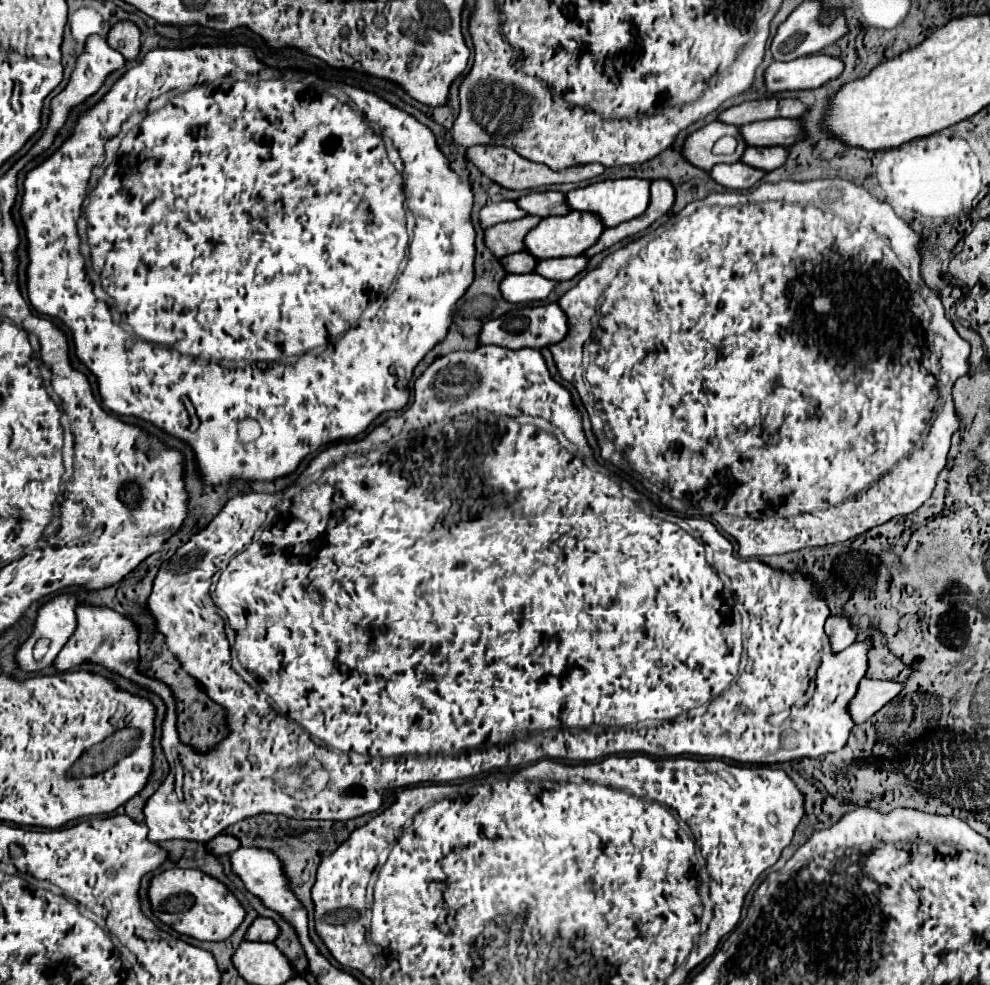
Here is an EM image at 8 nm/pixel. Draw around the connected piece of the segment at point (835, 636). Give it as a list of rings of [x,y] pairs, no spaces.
[[[835,616],[827,618],[825,634],[829,636],[829,644],[831,644],[833,654],[837,654],[837,652],[845,650],[847,646],[851,646],[857,638],[853,626],[849,626],[845,618],[835,618]]]

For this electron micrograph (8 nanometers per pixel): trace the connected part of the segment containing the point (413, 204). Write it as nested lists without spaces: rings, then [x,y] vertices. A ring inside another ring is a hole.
[[[195,46],[189,50],[151,50],[139,66],[127,70],[125,76],[121,76],[121,80],[115,82],[115,86],[109,90],[109,94],[105,94],[105,98],[97,106],[93,106],[91,110],[87,110],[81,116],[79,124],[73,130],[73,136],[51,158],[47,158],[43,164],[39,164],[37,168],[33,168],[27,174],[23,206],[21,206],[23,224],[25,224],[27,240],[29,240],[27,292],[29,292],[29,300],[31,300],[33,308],[39,314],[45,314],[51,318],[61,318],[63,324],[73,332],[75,354],[97,376],[103,404],[119,416],[141,418],[145,422],[151,422],[151,424],[163,428],[165,432],[173,434],[176,438],[187,440],[197,454],[201,478],[207,484],[223,484],[223,482],[229,482],[233,478],[275,480],[275,478],[287,476],[299,466],[299,462],[307,454],[311,454],[311,452],[319,450],[321,446],[335,442],[339,438],[359,436],[385,410],[401,410],[409,400],[407,384],[413,376],[413,368],[419,364],[419,360],[435,344],[442,341],[447,335],[447,330],[451,326],[451,312],[453,312],[457,300],[465,294],[465,290],[473,282],[473,260],[475,260],[475,244],[473,244],[475,242],[475,230],[471,226],[471,206],[473,206],[471,186],[467,182],[461,182],[459,176],[449,168],[447,158],[437,148],[433,132],[427,126],[419,124],[413,116],[397,110],[395,106],[385,104],[379,96],[371,96],[371,92],[363,92],[359,88],[349,88],[349,104],[357,106],[357,110],[371,124],[377,124],[381,128],[381,134],[385,138],[391,138],[393,146],[399,150],[401,160],[403,160],[403,180],[401,180],[401,174],[395,170],[395,166],[387,158],[381,136],[349,104],[341,104],[335,96],[319,94],[317,90],[313,90],[311,86],[307,86],[303,82],[269,80],[269,82],[257,82],[257,84],[255,82],[211,84],[211,82],[217,82],[225,76],[233,76],[233,74],[241,74],[241,72],[245,72],[247,76],[259,72],[259,68],[253,68],[253,52],[245,46],[229,46],[229,48],[227,46],[219,46],[219,48]],[[175,88],[191,88],[191,90],[175,96],[171,100],[171,104],[167,104],[165,108],[149,112],[145,116],[145,120],[139,124],[139,128],[131,130],[123,138],[123,144],[119,148],[119,154],[123,154],[123,156],[119,158],[117,164],[111,164],[105,168],[103,178],[89,192],[91,202],[85,208],[85,216],[89,220],[87,236],[89,236],[91,254],[93,254],[91,256],[93,268],[99,272],[105,292],[117,300],[117,308],[121,314],[125,314],[127,324],[133,326],[137,336],[131,336],[131,334],[123,332],[123,328],[117,322],[113,322],[111,312],[107,312],[107,304],[103,300],[99,300],[93,292],[93,284],[91,284],[87,270],[85,270],[85,258],[79,252],[81,238],[77,232],[77,220],[83,212],[83,200],[87,198],[87,188],[89,188],[89,180],[93,176],[93,168],[103,164],[103,156],[105,156],[103,144],[109,138],[117,136],[117,130],[121,128],[123,122],[127,122],[131,118],[133,112],[143,110],[151,100],[155,100],[161,94],[165,94],[167,90],[175,90]],[[403,186],[405,186],[405,194],[409,196],[407,206],[415,216],[415,228],[413,228],[413,238],[408,248],[407,266],[397,277],[395,290],[387,296],[387,300],[381,306],[381,310],[377,312],[377,316],[373,320],[357,322],[361,318],[363,310],[367,308],[367,304],[371,300],[375,300],[381,290],[391,286],[391,282],[397,274],[397,268],[405,256],[405,248],[407,248],[409,238],[407,238],[407,228],[405,228]],[[447,236],[449,236],[449,244],[453,246],[453,240],[455,240],[457,248],[447,248]],[[291,356],[297,356],[297,360],[295,362],[289,360]],[[237,360],[249,360],[255,364],[245,364],[245,366],[229,364],[229,362],[237,362]],[[187,397],[193,403],[193,408],[197,408],[195,414],[199,418],[199,428],[194,431],[189,430],[189,426],[191,426],[189,412],[185,410],[185,404],[183,404],[183,398]],[[353,406],[361,406],[359,418],[351,414],[351,412],[355,412],[355,410],[351,410]],[[242,418],[255,418],[261,426],[261,436],[247,446],[247,454],[237,454],[236,425]]]

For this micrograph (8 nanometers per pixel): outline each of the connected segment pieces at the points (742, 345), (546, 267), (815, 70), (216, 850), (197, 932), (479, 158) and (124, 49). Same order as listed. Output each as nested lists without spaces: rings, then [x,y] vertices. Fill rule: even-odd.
[[[833,178],[833,180],[809,180],[809,181],[807,181],[807,182],[797,182],[797,181],[793,181],[793,180],[783,180],[783,181],[780,181],[780,182],[778,182],[778,183],[766,183],[766,182],[763,182],[763,183],[761,183],[761,184],[759,184],[759,186],[757,186],[757,188],[755,188],[755,190],[753,190],[753,192],[749,192],[749,193],[747,193],[747,194],[737,194],[737,192],[725,192],[725,194],[711,194],[711,196],[707,196],[707,198],[705,198],[705,200],[704,200],[704,199],[703,199],[703,200],[698,200],[698,201],[694,201],[694,202],[692,202],[692,203],[690,203],[690,204],[688,204],[688,205],[687,205],[687,206],[686,206],[686,207],[685,207],[685,208],[684,208],[684,209],[683,209],[683,210],[681,210],[681,212],[679,212],[679,213],[678,213],[678,214],[677,214],[677,215],[676,215],[676,216],[675,216],[675,217],[673,217],[673,220],[667,220],[667,222],[665,222],[665,224],[661,224],[661,226],[659,226],[659,228],[657,228],[657,230],[653,230],[653,232],[651,232],[651,234],[647,234],[647,236],[643,236],[643,238],[637,238],[637,240],[635,240],[635,242],[631,242],[631,244],[627,244],[627,246],[625,246],[625,248],[619,248],[619,250],[617,250],[617,252],[611,252],[611,254],[609,254],[609,256],[605,256],[605,258],[603,258],[603,262],[601,262],[601,264],[599,264],[599,266],[597,266],[597,268],[593,268],[593,270],[589,270],[589,272],[587,272],[587,276],[583,276],[583,278],[581,278],[581,280],[579,280],[579,282],[577,282],[577,286],[575,286],[575,288],[569,288],[569,290],[567,290],[567,292],[565,292],[565,294],[563,294],[563,296],[561,296],[561,298],[559,298],[559,300],[557,300],[557,304],[559,304],[559,306],[561,306],[561,310],[563,310],[563,312],[565,312],[565,314],[567,314],[567,322],[569,322],[569,332],[567,332],[567,336],[565,336],[565,338],[563,338],[563,340],[561,340],[561,342],[557,342],[557,344],[551,344],[551,346],[549,346],[549,350],[551,350],[551,354],[553,354],[553,360],[555,360],[555,366],[557,366],[557,370],[559,370],[559,374],[561,374],[561,378],[563,378],[563,380],[567,380],[567,382],[571,382],[571,384],[573,384],[573,386],[575,386],[575,388],[577,388],[577,392],[579,392],[579,396],[581,396],[581,400],[583,400],[583,406],[585,406],[585,408],[587,408],[587,412],[589,412],[589,418],[593,418],[593,412],[597,412],[597,410],[599,410],[599,416],[601,416],[601,420],[603,420],[603,432],[605,432],[605,436],[607,436],[607,438],[609,438],[609,440],[611,440],[611,442],[613,442],[613,444],[615,444],[615,448],[617,448],[617,452],[619,452],[619,454],[621,454],[621,456],[623,456],[623,458],[625,458],[625,460],[627,460],[627,462],[629,462],[629,466],[631,466],[631,468],[633,468],[633,470],[635,470],[635,472],[637,472],[637,474],[639,474],[639,476],[641,476],[641,478],[643,478],[643,480],[647,480],[647,482],[649,482],[649,484],[651,484],[651,486],[647,486],[647,490],[649,490],[649,492],[653,492],[653,494],[655,494],[655,496],[659,496],[659,500],[661,500],[661,504],[665,504],[665,506],[667,506],[667,508],[671,508],[671,510],[673,510],[673,512],[677,512],[677,514],[681,514],[681,516],[683,516],[683,518],[693,518],[693,516],[701,516],[701,518],[707,518],[707,520],[711,520],[711,522],[717,522],[717,524],[719,524],[719,526],[721,526],[721,528],[723,528],[723,530],[725,530],[725,532],[727,532],[727,534],[731,534],[731,536],[733,536],[733,538],[735,538],[735,540],[737,540],[737,542],[739,542],[739,556],[743,556],[743,558],[759,558],[759,556],[771,556],[771,554],[785,554],[785,552],[795,552],[795,550],[801,550],[801,548],[807,548],[807,546],[827,546],[827,544],[837,544],[837,542],[845,542],[845,540],[851,540],[851,538],[855,538],[855,536],[859,536],[859,534],[865,534],[865,532],[867,532],[867,530],[871,530],[871,528],[875,528],[875,526],[881,526],[881,524],[885,524],[885,522],[889,522],[889,520],[891,520],[891,518],[895,518],[895,516],[907,516],[907,514],[911,514],[911,512],[915,512],[915,510],[917,510],[917,508],[921,508],[921,504],[923,504],[923,502],[925,502],[925,500],[929,500],[929,496],[931,496],[931,492],[933,492],[933,488],[935,488],[935,482],[937,482],[937,476],[939,476],[939,472],[941,472],[941,470],[943,470],[943,468],[945,468],[945,460],[947,460],[947,452],[949,452],[949,444],[951,444],[951,436],[953,436],[953,434],[955,434],[955,432],[957,432],[957,430],[959,430],[959,416],[957,416],[957,412],[955,412],[955,406],[953,406],[953,396],[951,396],[951,390],[953,390],[953,384],[955,384],[955,380],[957,380],[957,378],[961,378],[961,376],[965,376],[965,374],[967,374],[967,372],[969,372],[969,342],[965,342],[965,340],[963,340],[963,338],[961,338],[961,336],[959,336],[959,334],[957,334],[957,330],[955,330],[955,328],[953,328],[953,324],[952,324],[952,322],[951,322],[951,321],[950,321],[950,320],[949,320],[949,319],[948,319],[948,318],[947,318],[947,317],[946,317],[946,315],[945,315],[945,311],[944,311],[944,307],[943,307],[943,305],[942,305],[942,302],[941,302],[941,300],[940,300],[940,295],[939,295],[939,292],[936,292],[936,291],[935,291],[935,290],[931,290],[931,288],[927,288],[927,284],[925,284],[925,282],[923,282],[923,278],[921,278],[921,236],[919,236],[919,234],[917,234],[917,232],[915,232],[915,230],[913,230],[913,228],[911,228],[911,226],[909,226],[909,224],[907,224],[907,222],[905,222],[905,220],[901,220],[901,218],[899,218],[899,216],[897,216],[897,214],[895,214],[895,210],[893,210],[893,208],[891,208],[891,206],[889,206],[889,204],[887,204],[887,202],[879,202],[879,200],[877,200],[877,198],[873,198],[873,196],[871,196],[871,194],[869,194],[869,192],[867,192],[867,190],[865,190],[865,188],[859,188],[859,186],[857,186],[857,184],[853,184],[853,182],[849,182],[849,180],[843,180],[843,178]],[[601,296],[603,296],[603,302],[601,302],[601,306],[599,306],[599,318],[597,318],[597,324],[595,324],[595,328],[593,328],[593,336],[591,336],[591,318],[593,318],[593,316],[595,316],[595,306],[597,306],[597,300],[599,300],[599,298],[601,298]],[[589,336],[591,336],[591,340],[589,340],[589,346],[587,346],[587,350],[589,350],[589,366],[587,366],[587,370],[585,370],[585,368],[583,368],[583,364],[581,364],[581,352],[583,352],[583,344],[585,344],[585,342],[587,342],[587,338],[589,338]],[[585,378],[587,378],[587,382],[589,382],[589,384],[591,384],[591,392],[593,392],[593,398],[595,398],[595,408],[597,408],[597,410],[595,410],[595,408],[593,408],[593,400],[589,400],[589,386],[587,386],[587,382],[585,382]]]
[[[573,256],[573,258],[551,258],[551,260],[539,260],[535,272],[547,280],[571,280],[579,272],[583,272],[587,266],[585,256]]]
[[[807,56],[807,58],[797,58],[791,62],[773,62],[767,70],[765,70],[765,88],[767,92],[775,94],[775,92],[785,92],[785,90],[811,90],[811,88],[819,88],[821,84],[837,78],[841,74],[841,68],[845,68],[841,64],[839,58],[831,58],[831,56]]]
[[[219,834],[215,836],[209,844],[205,844],[207,852],[211,852],[213,856],[221,856],[221,854],[231,854],[239,848],[239,840],[233,840],[233,836],[229,834]]]
[[[165,870],[151,878],[147,896],[151,912],[157,920],[171,926],[179,934],[203,942],[229,938],[245,918],[245,910],[241,908],[237,898],[219,880],[203,874],[201,870]]]
[[[473,146],[467,148],[465,158],[485,176],[489,176],[495,184],[507,188],[507,190],[529,190],[539,186],[551,186],[551,184],[563,184],[563,182],[585,182],[601,176],[605,172],[605,166],[601,164],[587,164],[585,168],[571,168],[569,172],[553,172],[551,168],[545,168],[543,164],[525,160],[511,148],[493,148],[493,146]]]
[[[119,22],[117,26],[111,28],[107,42],[113,50],[121,52],[127,60],[135,60],[139,54],[139,44],[141,44],[139,38],[141,38],[141,32],[133,22]]]

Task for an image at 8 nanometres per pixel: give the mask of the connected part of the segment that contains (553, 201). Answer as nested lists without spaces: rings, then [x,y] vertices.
[[[531,192],[527,196],[521,196],[517,200],[517,206],[521,210],[525,210],[527,214],[533,212],[553,212],[553,214],[533,214],[533,216],[563,216],[569,212],[567,204],[565,204],[565,194],[561,192]]]

